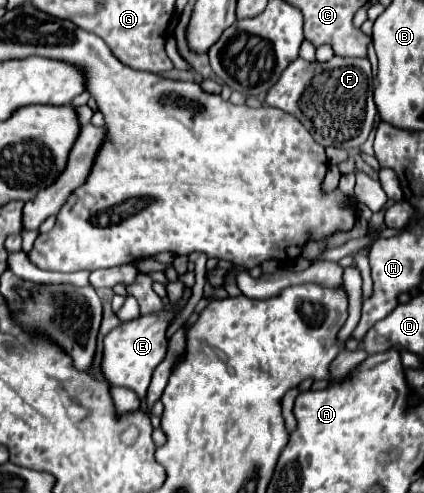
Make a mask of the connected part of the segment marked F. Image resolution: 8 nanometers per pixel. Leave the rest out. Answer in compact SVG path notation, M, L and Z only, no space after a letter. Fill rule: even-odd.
M333 57L331 61L319 63L319 61L305 61L295 59L287 71L279 77L279 83L267 91L265 105L277 107L295 119L299 119L307 129L311 123L313 139L323 147L337 147L337 149L357 149L365 139L369 137L369 131L373 127L373 119L377 113L377 107L373 103L373 75L371 75L371 63L367 57L363 59L339 59ZM327 69L327 77L321 79L321 73ZM343 103L343 111L339 113L337 107Z

